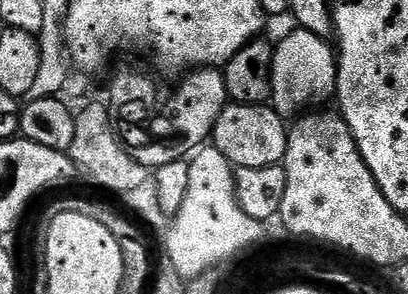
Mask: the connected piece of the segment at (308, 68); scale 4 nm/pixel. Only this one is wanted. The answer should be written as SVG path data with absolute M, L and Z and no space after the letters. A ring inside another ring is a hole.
M299 27L274 49L272 66L271 108L281 117L292 119L297 116L311 101L324 101L331 98L336 91L337 54L328 46L325 38L314 35ZM301 108L301 109L300 109ZM300 109L300 110L299 110Z

